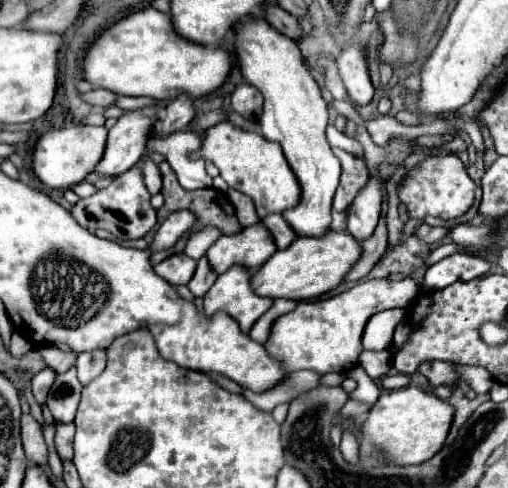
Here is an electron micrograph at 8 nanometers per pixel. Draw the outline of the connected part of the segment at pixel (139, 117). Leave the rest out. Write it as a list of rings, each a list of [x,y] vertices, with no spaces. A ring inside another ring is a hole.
[[[158,107],[126,111],[108,131],[104,155],[92,173],[118,177],[126,169],[134,167],[146,151],[144,141],[148,141],[148,133],[152,133],[152,125],[156,119]]]

